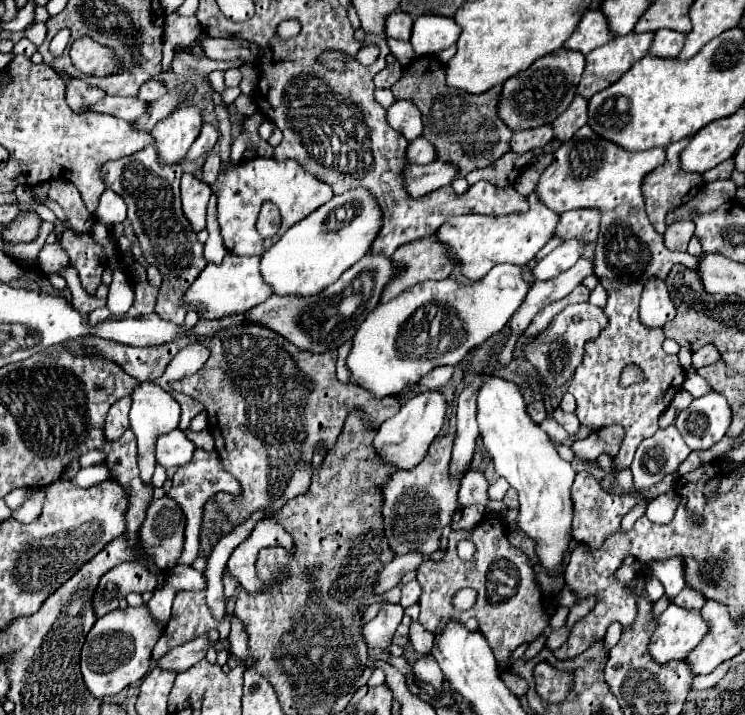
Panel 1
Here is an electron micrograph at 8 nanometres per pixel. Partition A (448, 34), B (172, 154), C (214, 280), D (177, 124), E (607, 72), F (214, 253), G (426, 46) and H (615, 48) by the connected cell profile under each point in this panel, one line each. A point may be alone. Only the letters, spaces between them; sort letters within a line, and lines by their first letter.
A G
B D
C
E H
F

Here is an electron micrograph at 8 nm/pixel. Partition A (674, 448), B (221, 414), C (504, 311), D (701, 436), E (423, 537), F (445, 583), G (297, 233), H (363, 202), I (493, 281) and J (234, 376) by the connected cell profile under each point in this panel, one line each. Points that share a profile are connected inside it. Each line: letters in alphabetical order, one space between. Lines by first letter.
A
B J
C I
D
E
F
G H

